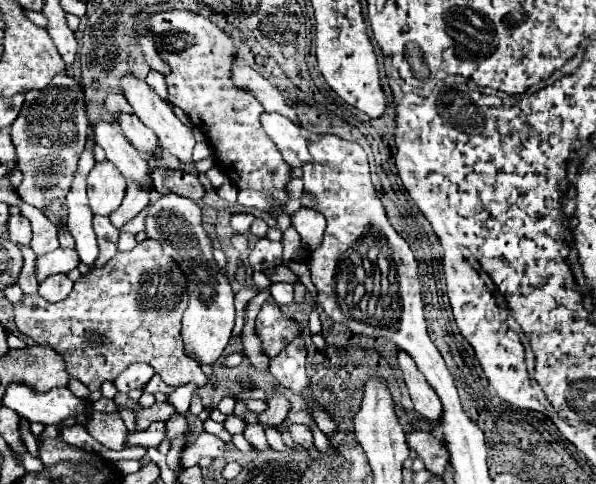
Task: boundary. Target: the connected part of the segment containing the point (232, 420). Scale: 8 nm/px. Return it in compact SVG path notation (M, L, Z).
M229 415L223 425L225 425L225 429L227 429L229 433L233 433L233 435L245 431L245 421L243 421L241 417L237 417L237 415Z

